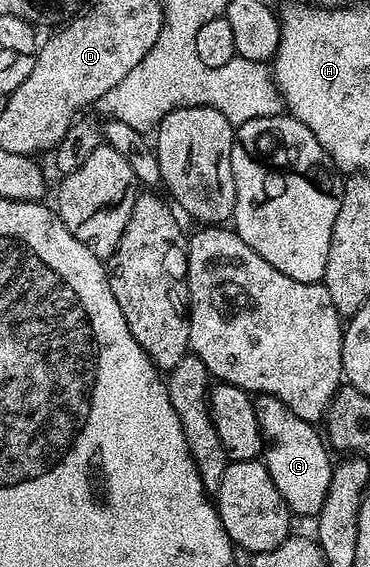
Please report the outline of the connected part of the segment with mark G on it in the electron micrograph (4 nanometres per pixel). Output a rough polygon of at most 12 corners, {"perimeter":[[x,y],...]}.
{"perimeter":[[255,395],[262,461],[293,515],[319,515],[333,455],[313,423]]}

